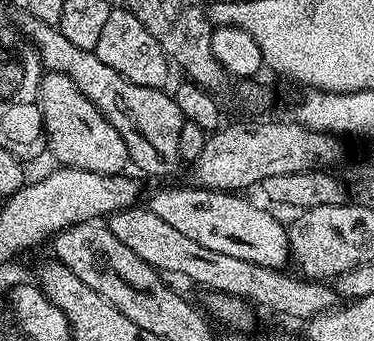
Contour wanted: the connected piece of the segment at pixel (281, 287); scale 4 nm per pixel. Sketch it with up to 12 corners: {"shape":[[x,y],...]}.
{"shape":[[151,207],[106,223],[142,262],[307,322],[327,283],[206,250]]}

